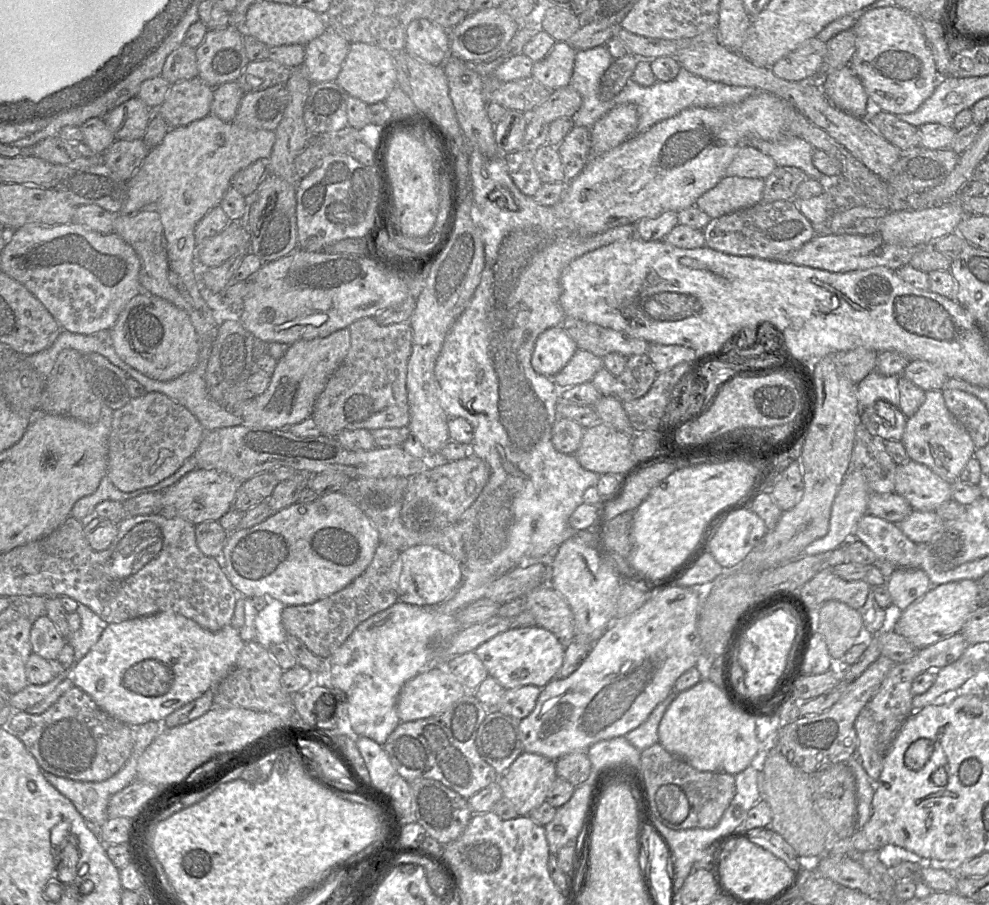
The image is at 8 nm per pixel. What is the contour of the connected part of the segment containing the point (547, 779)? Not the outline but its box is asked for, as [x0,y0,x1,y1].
[499,751,558,816]

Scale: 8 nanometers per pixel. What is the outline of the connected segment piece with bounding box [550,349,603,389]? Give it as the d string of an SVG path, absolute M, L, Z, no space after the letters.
M578 349L568 364L558 374L550 378L560 389L573 387L591 382L602 367L603 359L601 357Z

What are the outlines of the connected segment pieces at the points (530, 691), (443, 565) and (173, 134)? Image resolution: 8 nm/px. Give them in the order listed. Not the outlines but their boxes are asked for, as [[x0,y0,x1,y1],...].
[[495,685,542,720],[399,545,462,606],[114,114,275,342]]

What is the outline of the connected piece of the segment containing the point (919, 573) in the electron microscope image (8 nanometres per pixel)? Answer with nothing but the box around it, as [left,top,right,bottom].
[886,568,932,611]

